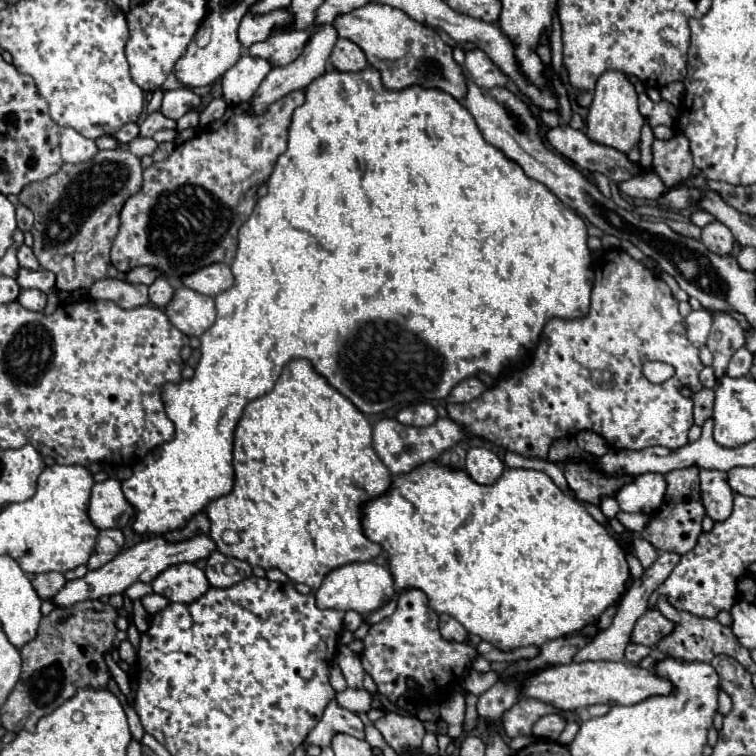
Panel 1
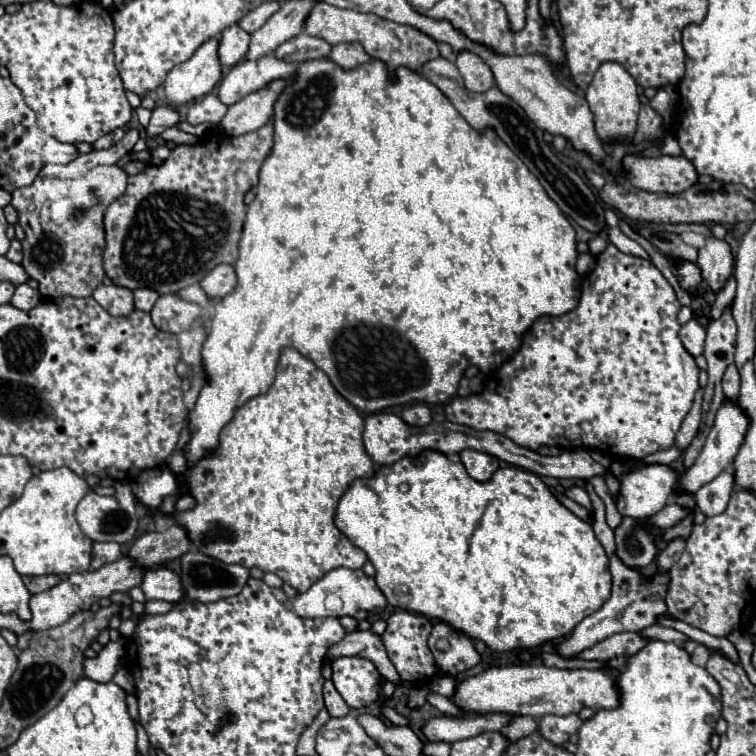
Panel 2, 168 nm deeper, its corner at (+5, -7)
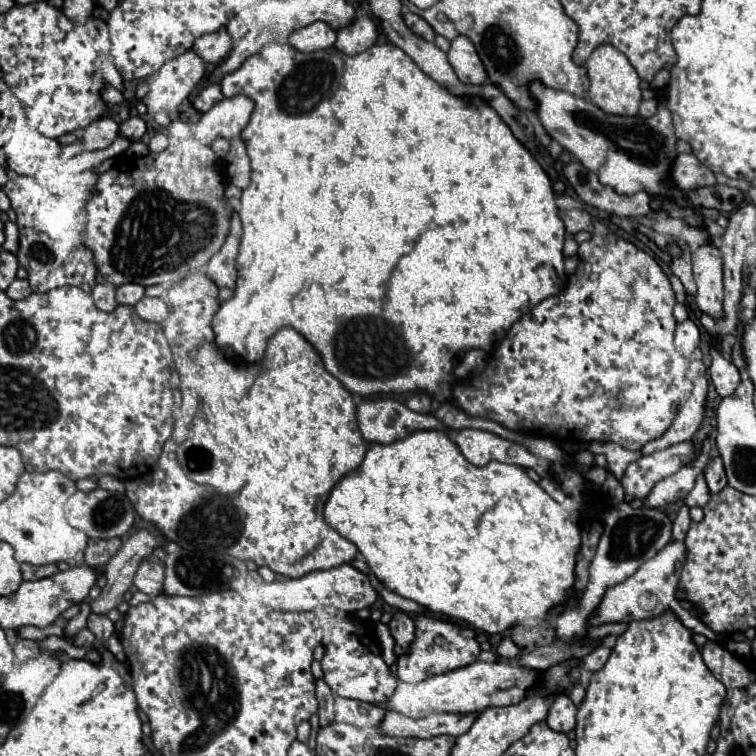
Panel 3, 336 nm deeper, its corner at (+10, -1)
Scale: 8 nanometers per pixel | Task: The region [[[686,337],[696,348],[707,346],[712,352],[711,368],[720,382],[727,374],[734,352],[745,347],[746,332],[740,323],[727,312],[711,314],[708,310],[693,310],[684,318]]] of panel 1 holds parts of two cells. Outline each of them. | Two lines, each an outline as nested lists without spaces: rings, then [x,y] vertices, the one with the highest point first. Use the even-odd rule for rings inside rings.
[[[693,310],[684,318],[686,337],[696,348],[707,346],[707,339],[713,324],[713,314],[708,310]]]
[[[727,312],[713,314],[707,347],[714,356],[711,368],[717,382],[727,374],[730,358],[738,349],[745,347],[745,342],[746,332],[734,317]]]

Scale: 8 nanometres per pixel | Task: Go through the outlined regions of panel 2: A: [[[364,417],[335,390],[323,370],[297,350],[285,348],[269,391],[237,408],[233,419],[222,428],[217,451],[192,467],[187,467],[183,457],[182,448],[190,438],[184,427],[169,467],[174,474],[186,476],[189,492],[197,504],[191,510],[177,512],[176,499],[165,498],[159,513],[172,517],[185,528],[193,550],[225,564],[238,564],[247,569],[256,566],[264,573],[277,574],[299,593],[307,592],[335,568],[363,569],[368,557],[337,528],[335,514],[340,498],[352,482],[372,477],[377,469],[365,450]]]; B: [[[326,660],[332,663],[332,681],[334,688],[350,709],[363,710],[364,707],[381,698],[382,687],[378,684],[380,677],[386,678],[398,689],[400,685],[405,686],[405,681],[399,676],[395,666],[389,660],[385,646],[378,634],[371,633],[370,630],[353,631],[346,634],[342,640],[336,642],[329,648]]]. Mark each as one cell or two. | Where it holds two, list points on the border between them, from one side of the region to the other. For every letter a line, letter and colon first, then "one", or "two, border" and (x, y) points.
A: one
B: two, border (332, 663), (341, 656), (365, 657), (380, 676)

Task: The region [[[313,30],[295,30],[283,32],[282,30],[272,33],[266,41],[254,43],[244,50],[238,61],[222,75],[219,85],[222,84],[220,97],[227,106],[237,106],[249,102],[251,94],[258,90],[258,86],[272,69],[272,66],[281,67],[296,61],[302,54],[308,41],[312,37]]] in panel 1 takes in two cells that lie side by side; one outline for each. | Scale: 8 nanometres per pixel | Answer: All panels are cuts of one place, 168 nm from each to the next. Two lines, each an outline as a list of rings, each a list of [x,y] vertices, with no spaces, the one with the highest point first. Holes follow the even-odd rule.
[[[313,30],[276,31],[266,41],[254,43],[245,50],[251,57],[266,59],[275,67],[289,65],[302,54],[312,33]]]
[[[246,50],[238,61],[222,75],[220,97],[227,106],[237,106],[249,102],[251,94],[258,90],[258,86],[272,69],[272,64],[261,57],[251,57]]]

